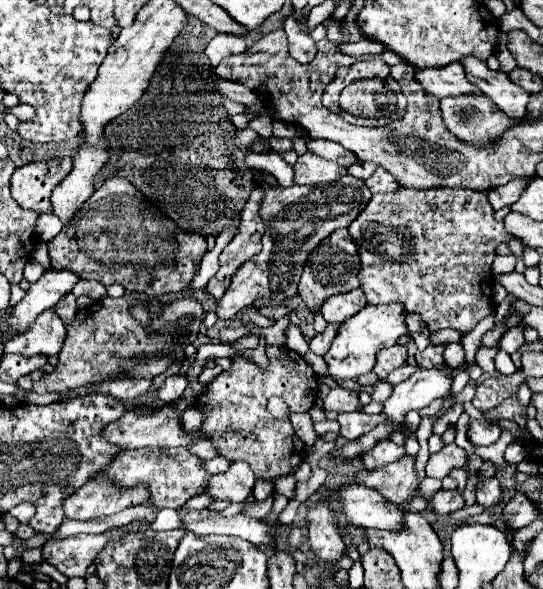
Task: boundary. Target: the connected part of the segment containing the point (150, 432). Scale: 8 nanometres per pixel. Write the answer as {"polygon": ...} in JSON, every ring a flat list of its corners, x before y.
{"polygon":[[175,402,165,404,161,410,155,410,153,414,137,414,135,410,127,410,125,416,121,416,121,420,115,420,113,424,105,426,103,436,105,440,109,440,109,444,117,444,119,448,127,450,127,448,153,448,153,446,189,446,193,442,195,436,189,436,183,432,181,422,179,422,179,414,173,410]]}

